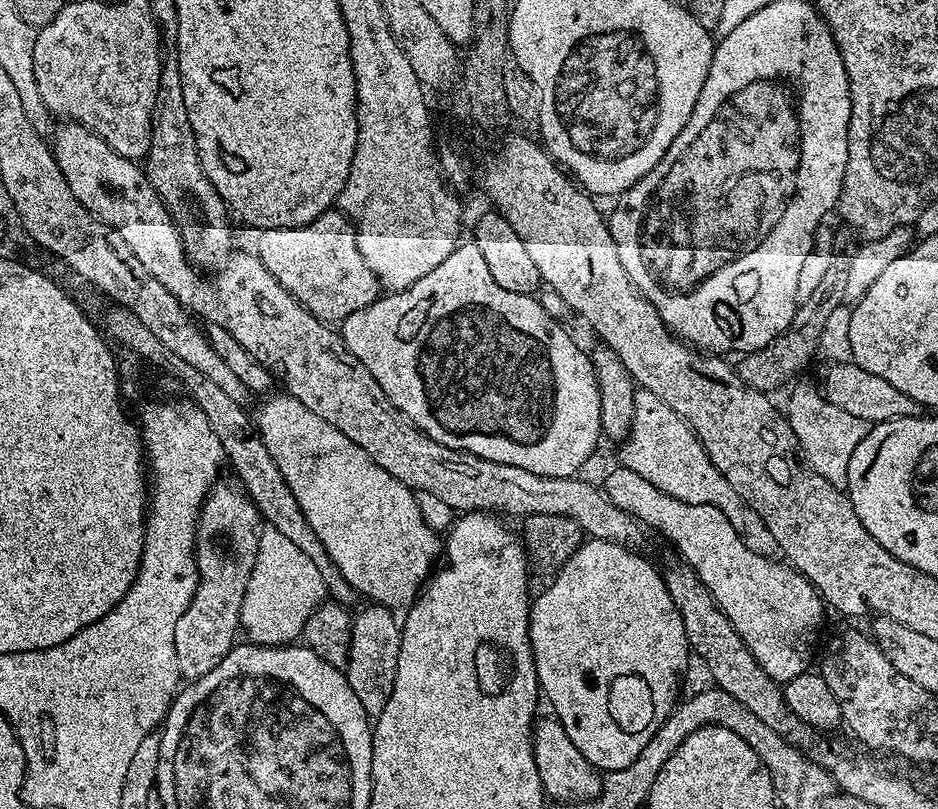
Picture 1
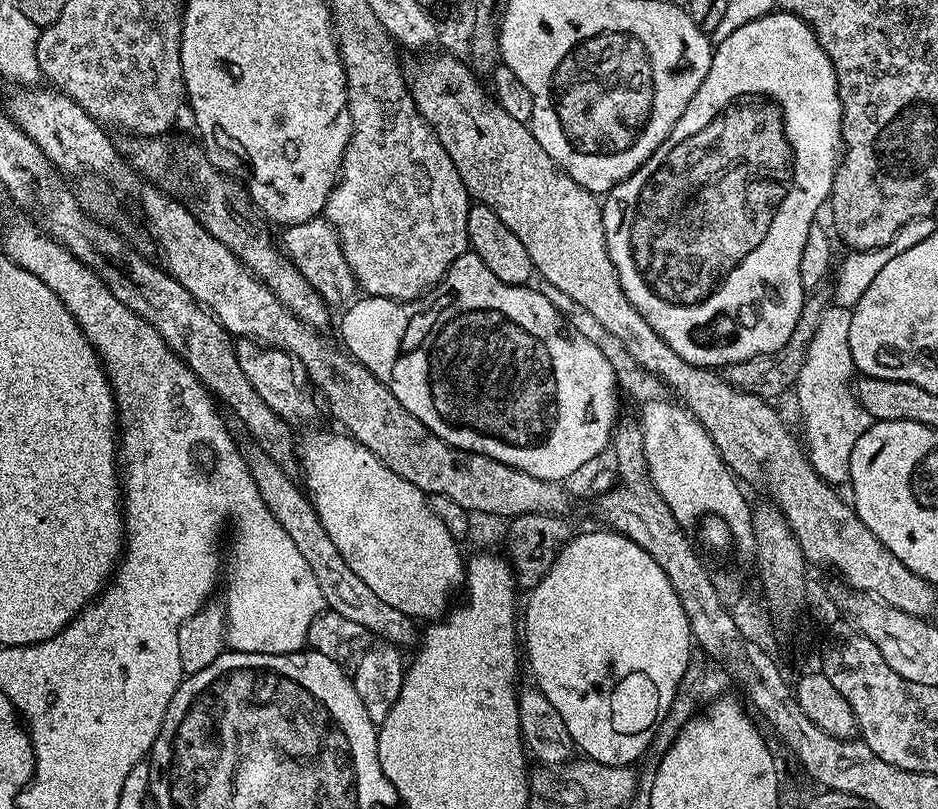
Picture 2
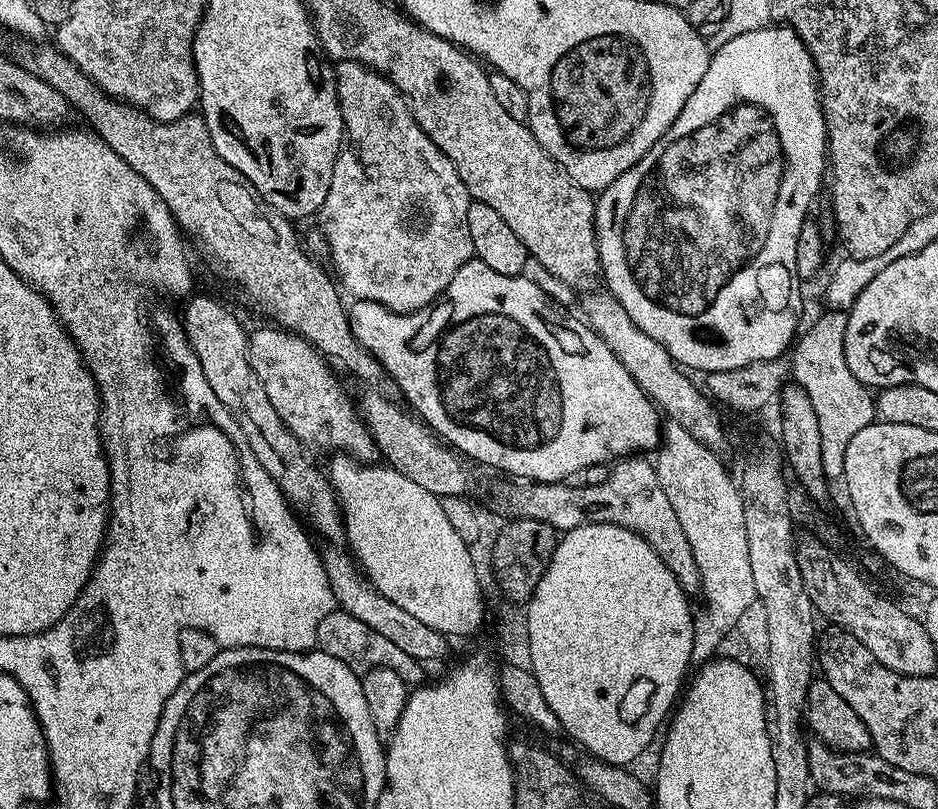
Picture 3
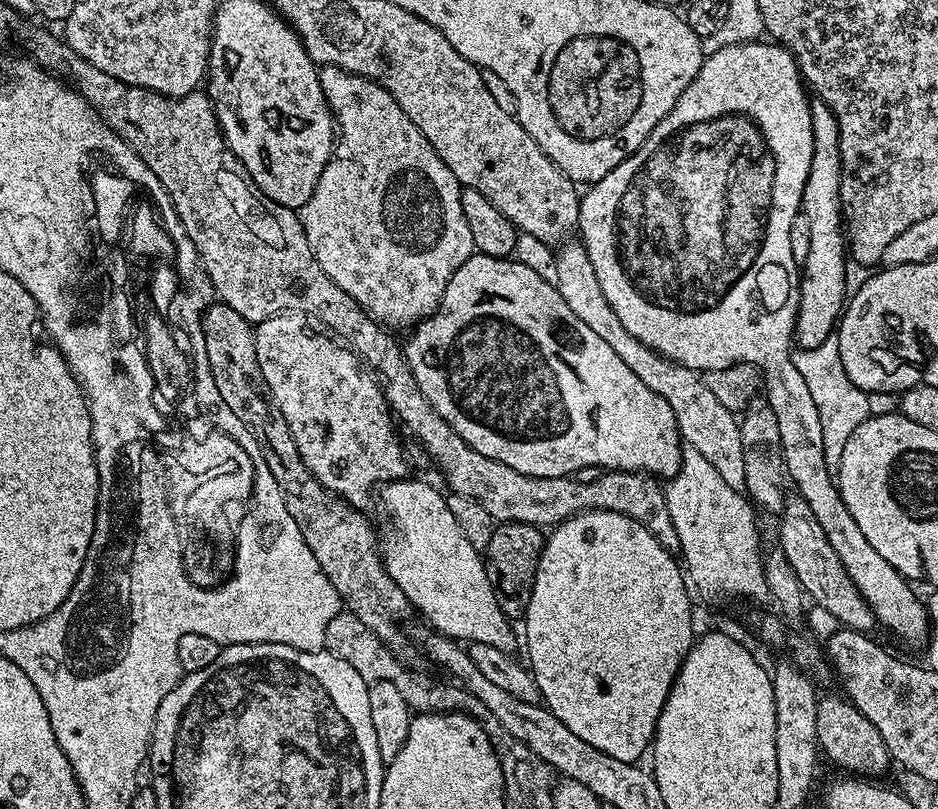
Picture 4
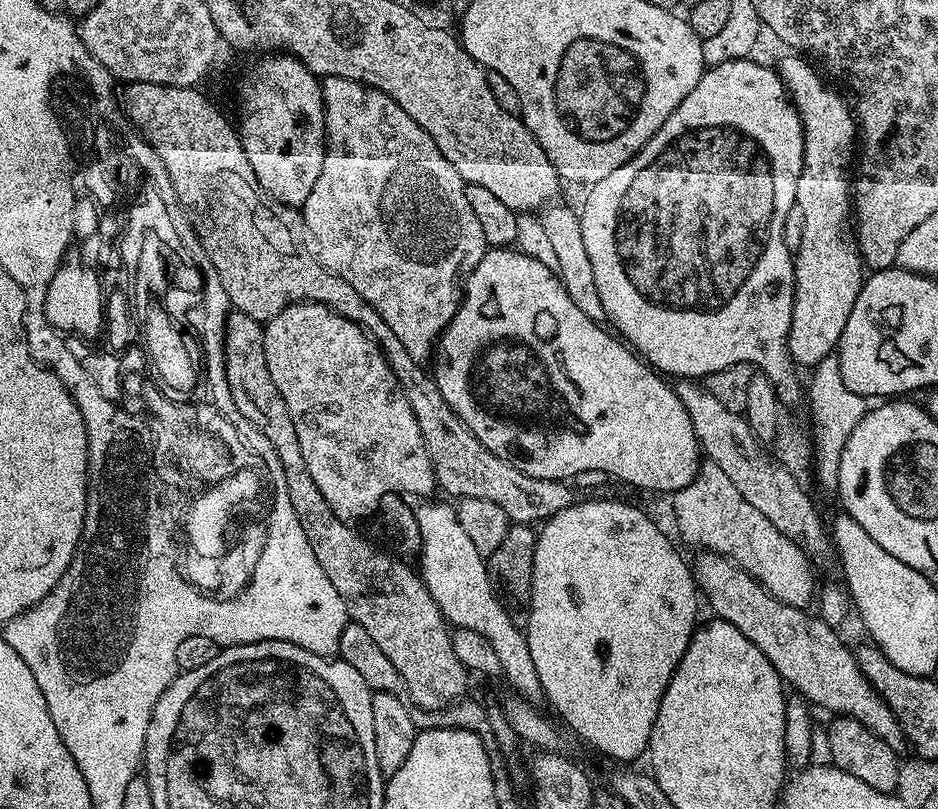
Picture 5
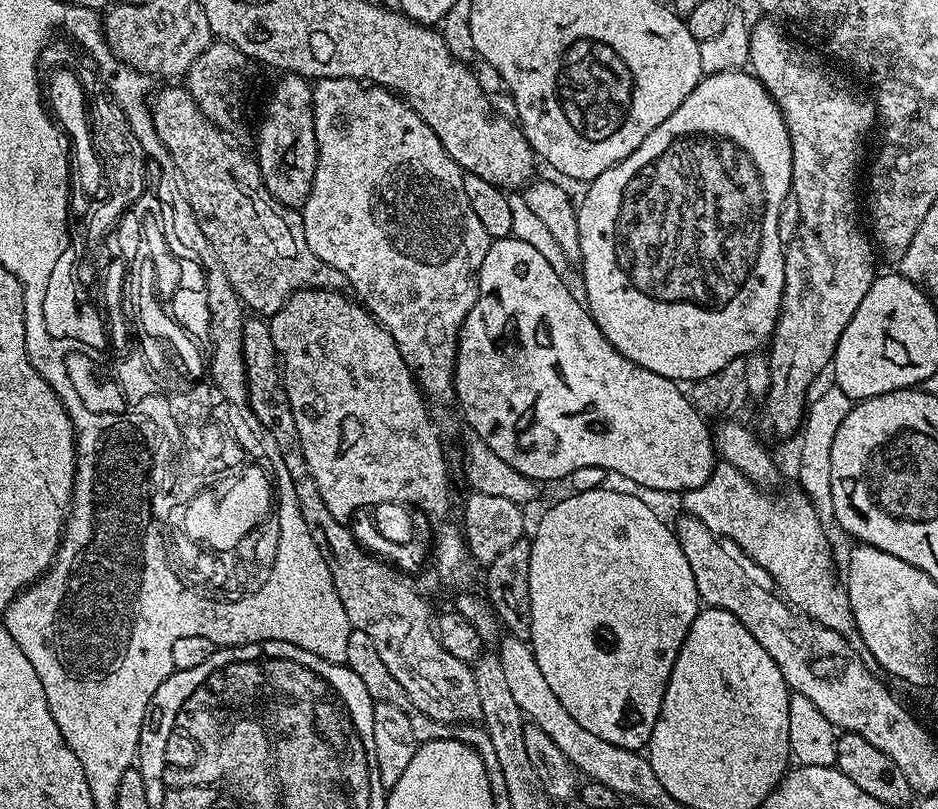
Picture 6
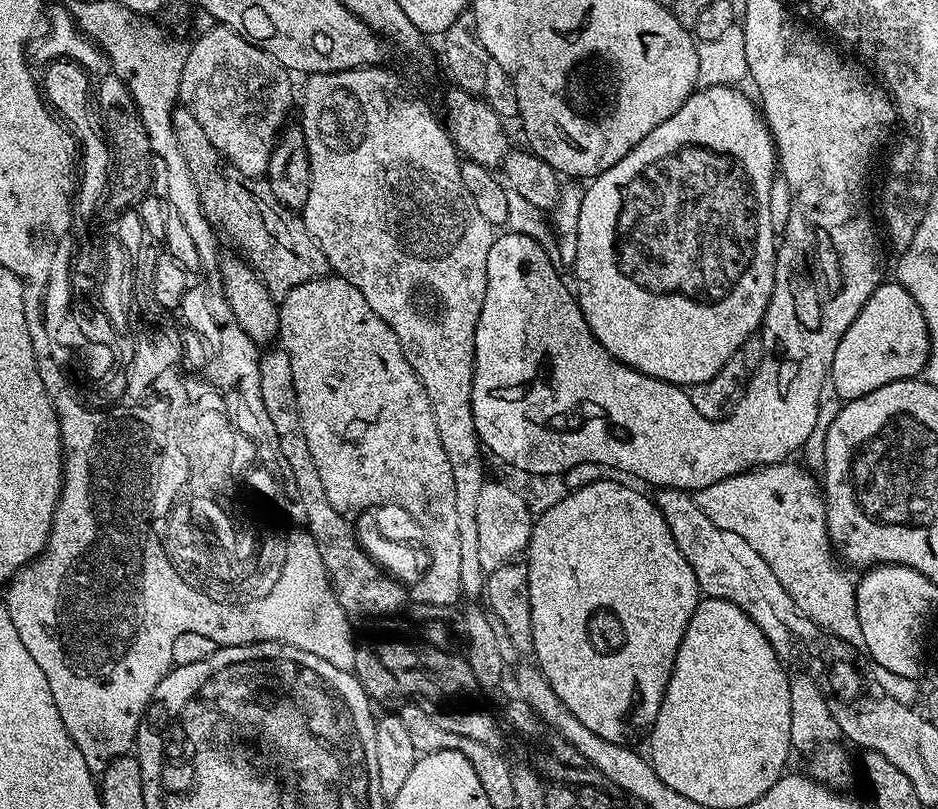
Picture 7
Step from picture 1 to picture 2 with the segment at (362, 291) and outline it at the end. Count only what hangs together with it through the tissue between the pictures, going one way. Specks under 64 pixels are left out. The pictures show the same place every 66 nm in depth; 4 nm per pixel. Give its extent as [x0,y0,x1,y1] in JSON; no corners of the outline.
[282,218,358,306]

